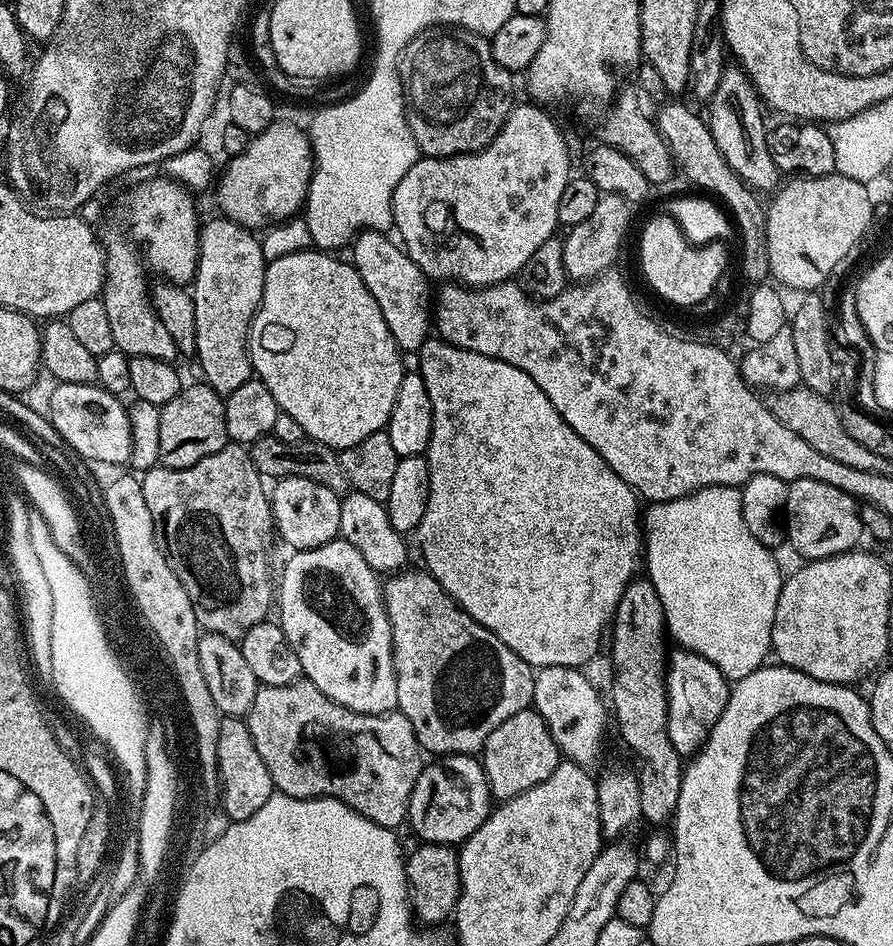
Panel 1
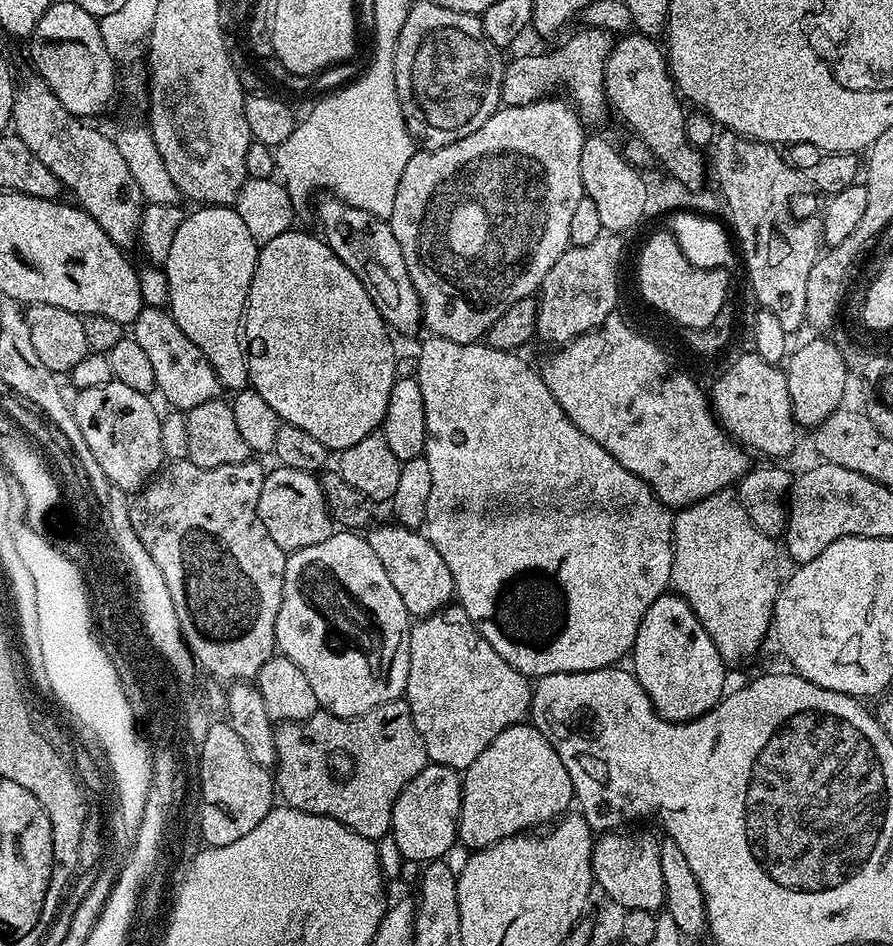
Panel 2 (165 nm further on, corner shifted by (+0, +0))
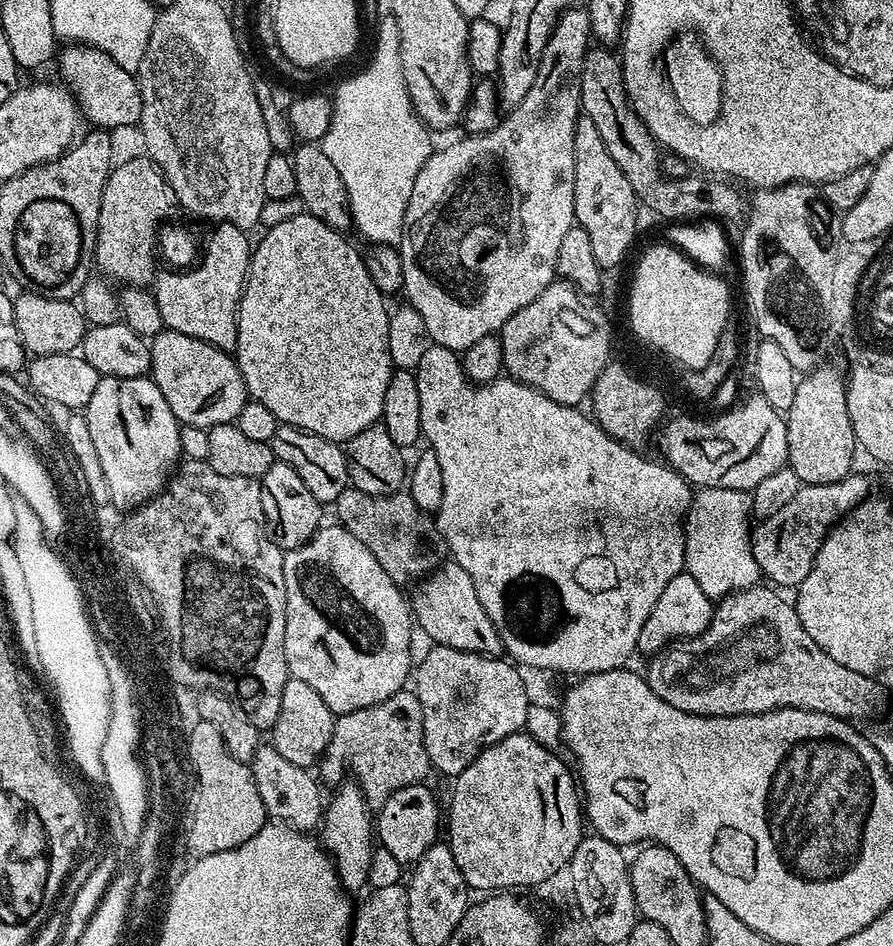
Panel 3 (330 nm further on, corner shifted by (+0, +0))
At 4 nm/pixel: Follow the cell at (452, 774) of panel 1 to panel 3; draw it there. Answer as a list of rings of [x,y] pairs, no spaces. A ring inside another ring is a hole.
[[[427,783],[411,784],[402,790],[398,790],[394,794],[390,794],[390,798],[386,798],[386,802],[378,809],[374,816],[374,836],[380,844],[397,860],[400,864],[415,865],[416,861],[422,858],[422,854],[426,854],[426,850],[430,850],[432,844],[437,843],[439,834],[442,832],[442,804],[436,801],[434,793],[428,789]]]

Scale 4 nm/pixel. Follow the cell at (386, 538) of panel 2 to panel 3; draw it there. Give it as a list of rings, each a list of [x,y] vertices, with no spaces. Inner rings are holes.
[[[454,562],[446,564],[437,567],[435,572],[425,576],[411,589],[410,611],[415,627],[419,631],[421,628],[432,639],[433,645],[499,657],[502,652],[500,635],[498,630],[494,630],[494,622],[490,622],[490,614],[486,614],[486,610],[482,610],[482,602],[478,602],[470,574]]]

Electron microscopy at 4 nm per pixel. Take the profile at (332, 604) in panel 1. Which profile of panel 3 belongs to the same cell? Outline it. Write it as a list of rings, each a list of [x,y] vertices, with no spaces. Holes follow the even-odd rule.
[[[332,522],[329,528],[327,526],[317,528],[312,539],[307,540],[301,548],[293,548],[284,552],[284,577],[286,578],[286,642],[284,645],[291,679],[307,682],[312,689],[318,690],[322,702],[326,702],[326,706],[334,714],[343,714],[362,710],[366,706],[374,706],[401,691],[407,685],[404,684],[407,680],[409,683],[410,673],[414,668],[414,656],[412,660],[414,621],[410,611],[409,597],[405,593],[404,596],[400,593],[403,592],[401,585],[393,582],[390,574],[386,574],[386,570],[382,570],[378,558],[374,558],[374,554],[370,554],[370,550],[366,550],[366,546],[362,546],[362,542],[358,542],[358,538],[354,538],[354,534],[350,534],[350,530],[346,530],[336,522]]]

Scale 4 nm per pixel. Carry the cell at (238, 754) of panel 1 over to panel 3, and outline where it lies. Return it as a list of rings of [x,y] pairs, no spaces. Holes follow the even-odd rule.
[[[200,719],[193,731],[189,750],[194,761],[194,770],[200,771],[194,823],[190,827],[194,850],[192,856],[220,856],[226,850],[242,846],[242,842],[250,842],[250,838],[254,838],[254,834],[262,830],[269,815],[264,809],[262,794],[258,794],[251,767],[245,761],[234,758],[230,750],[226,750],[226,742],[222,742],[222,734],[218,734],[215,726]]]

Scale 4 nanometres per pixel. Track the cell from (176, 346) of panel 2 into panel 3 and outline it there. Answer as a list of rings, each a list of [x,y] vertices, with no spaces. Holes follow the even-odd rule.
[[[165,330],[151,337],[152,371],[150,379],[162,390],[162,398],[174,410],[181,425],[213,428],[231,424],[242,414],[242,406],[248,403],[248,387],[238,370],[235,359],[210,342],[190,338],[190,334],[178,334]]]

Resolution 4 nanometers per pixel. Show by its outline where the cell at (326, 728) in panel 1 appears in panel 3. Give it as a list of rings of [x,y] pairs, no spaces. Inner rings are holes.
[[[401,690],[374,706],[337,715],[330,742],[318,761],[319,768],[319,779],[331,786],[345,779],[344,772],[352,772],[351,779],[360,785],[372,810],[381,808],[390,794],[427,781],[430,765],[422,730],[422,702],[418,702],[415,691]]]

